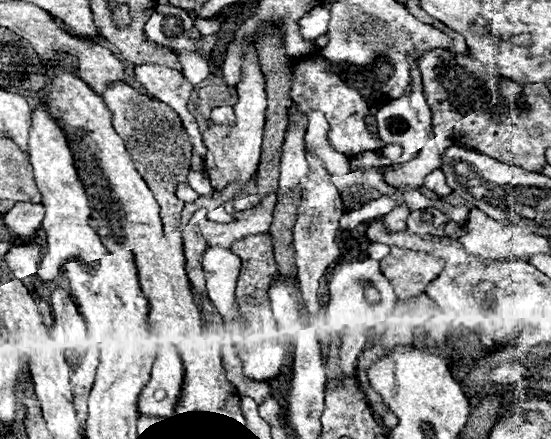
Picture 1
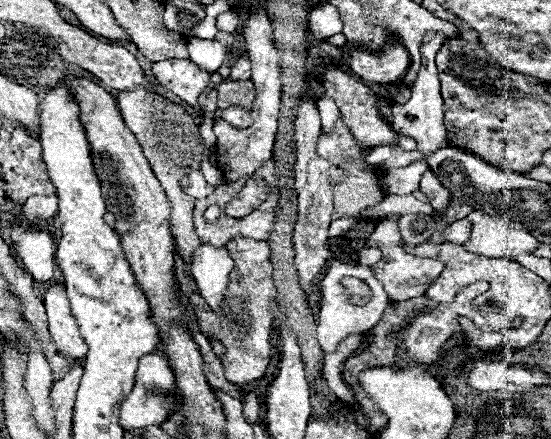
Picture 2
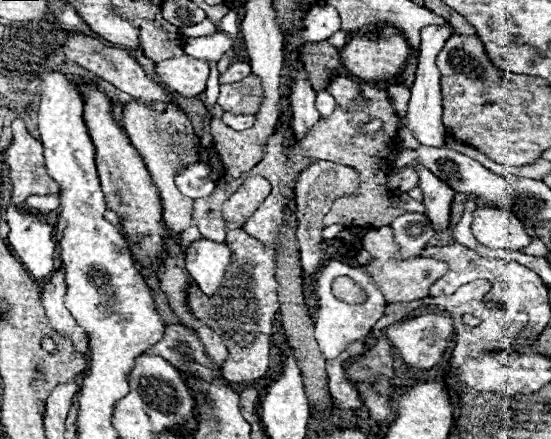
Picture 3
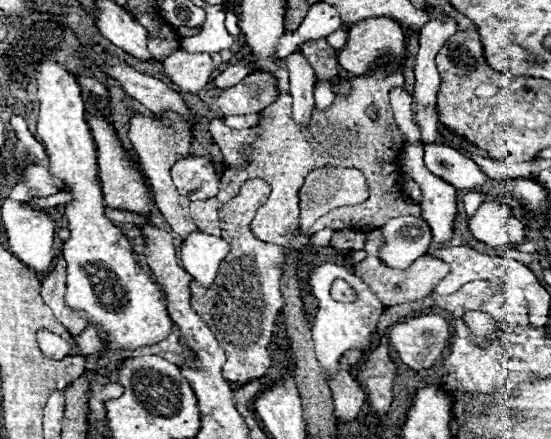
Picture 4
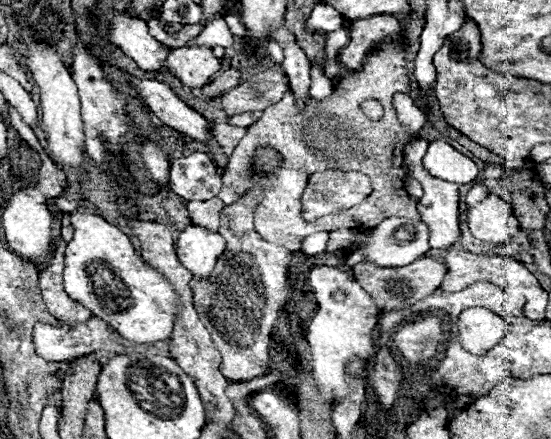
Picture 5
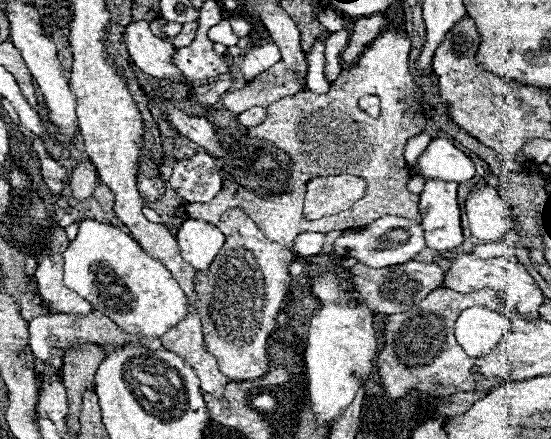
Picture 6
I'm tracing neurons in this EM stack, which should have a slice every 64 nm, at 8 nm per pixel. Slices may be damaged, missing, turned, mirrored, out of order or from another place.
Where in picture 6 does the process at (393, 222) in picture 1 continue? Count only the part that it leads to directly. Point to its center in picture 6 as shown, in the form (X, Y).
(397, 289)

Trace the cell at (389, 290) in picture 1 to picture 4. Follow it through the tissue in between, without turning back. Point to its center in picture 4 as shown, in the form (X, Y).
(338, 327)

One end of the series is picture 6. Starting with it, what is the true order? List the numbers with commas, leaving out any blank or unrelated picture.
6, 5, 4, 3, 2, 1

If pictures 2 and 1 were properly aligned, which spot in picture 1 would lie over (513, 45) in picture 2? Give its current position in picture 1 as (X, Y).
(499, 49)

